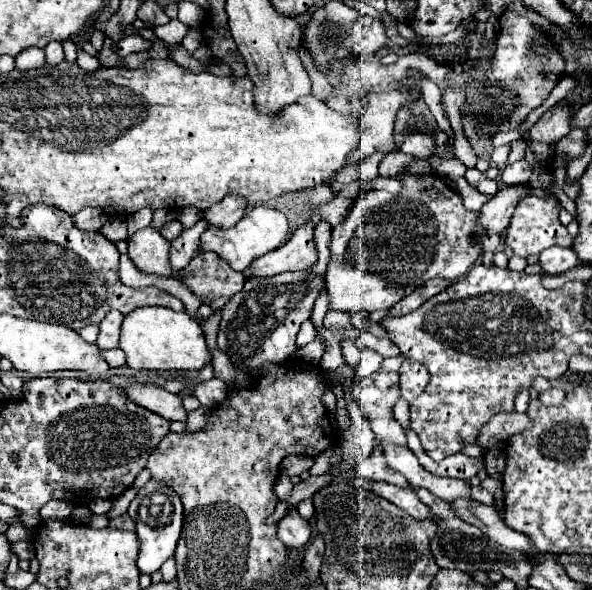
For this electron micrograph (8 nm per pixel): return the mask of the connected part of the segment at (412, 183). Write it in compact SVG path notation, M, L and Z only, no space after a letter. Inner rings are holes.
M400 172L396 178L402 184L402 190L398 194L388 194L384 190L360 192L346 220L332 228L330 262L326 270L326 284L332 310L356 312L366 308L372 312L378 308L394 306L412 292L408 284L416 282L418 278L420 284L430 278L458 280L482 254L482 250L474 246L474 238L482 236L482 230L476 230L478 212L464 208L460 194L448 186L448 178L444 174Z

